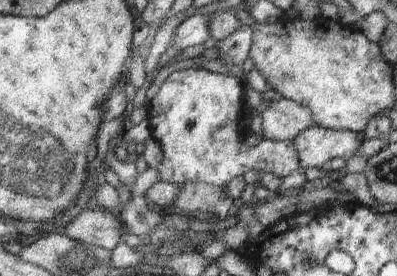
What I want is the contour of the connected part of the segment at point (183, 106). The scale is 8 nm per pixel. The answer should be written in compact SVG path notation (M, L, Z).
M203 68L183 69L170 74L159 93L150 101L147 117L151 136L158 142L164 154L162 164L156 168L159 171L158 182L169 181L180 185L205 183L222 187L235 177L245 175L247 171L275 173L283 179L293 171L302 169L301 157L293 141L274 141L239 131L241 107L245 105L244 83L235 75L221 75Z

